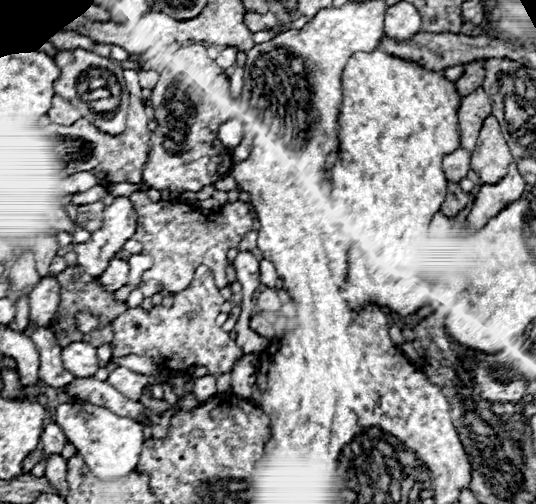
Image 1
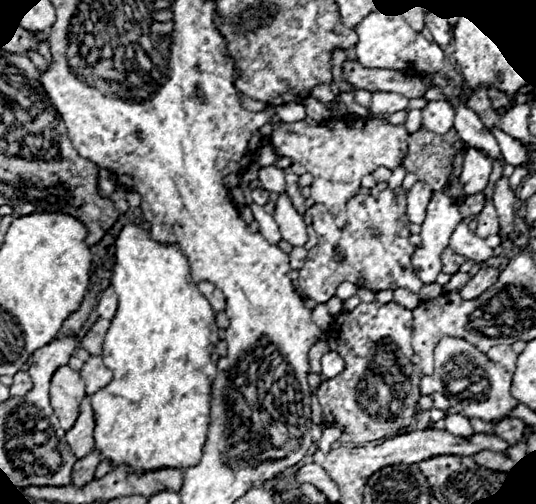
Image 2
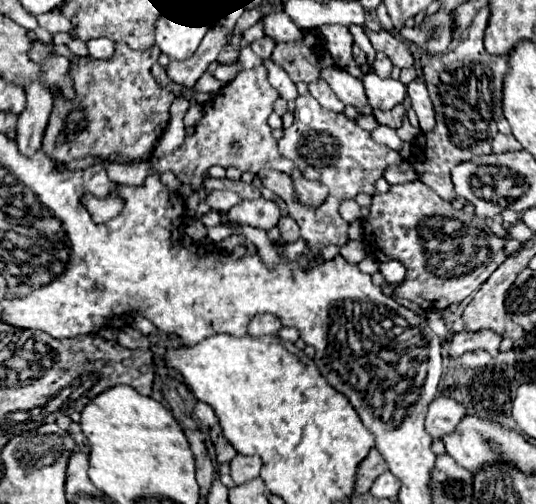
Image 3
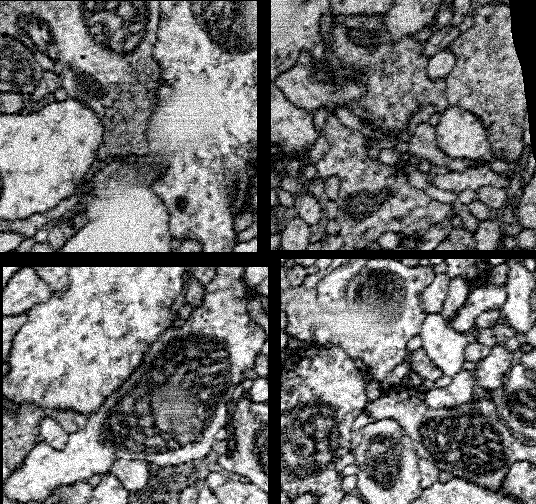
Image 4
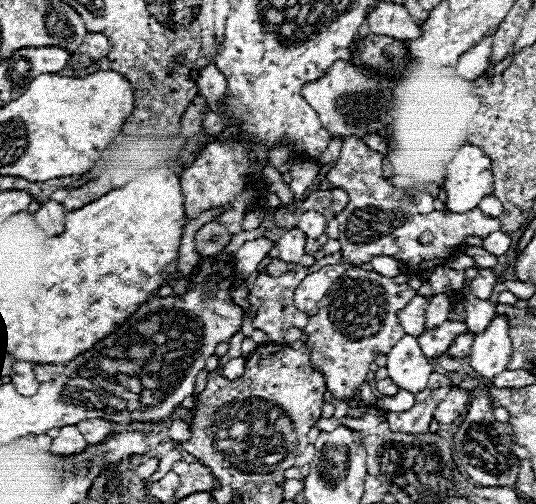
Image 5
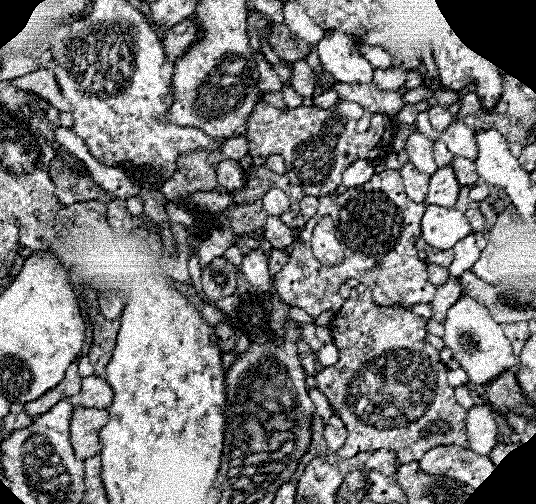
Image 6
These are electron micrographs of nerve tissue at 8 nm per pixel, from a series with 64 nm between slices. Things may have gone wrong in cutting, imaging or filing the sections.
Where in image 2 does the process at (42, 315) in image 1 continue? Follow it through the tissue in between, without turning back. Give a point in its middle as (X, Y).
(476, 169)

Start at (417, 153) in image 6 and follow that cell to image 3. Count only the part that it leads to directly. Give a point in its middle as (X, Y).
(350, 90)

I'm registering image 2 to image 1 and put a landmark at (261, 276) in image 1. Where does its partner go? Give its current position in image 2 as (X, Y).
(278, 223)

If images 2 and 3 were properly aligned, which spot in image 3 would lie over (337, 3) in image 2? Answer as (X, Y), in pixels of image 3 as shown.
(122, 38)

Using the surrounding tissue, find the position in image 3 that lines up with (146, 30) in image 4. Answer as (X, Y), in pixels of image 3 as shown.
(35, 336)

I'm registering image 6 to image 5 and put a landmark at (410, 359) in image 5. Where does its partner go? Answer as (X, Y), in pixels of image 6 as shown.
(443, 218)

